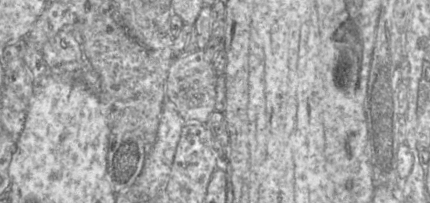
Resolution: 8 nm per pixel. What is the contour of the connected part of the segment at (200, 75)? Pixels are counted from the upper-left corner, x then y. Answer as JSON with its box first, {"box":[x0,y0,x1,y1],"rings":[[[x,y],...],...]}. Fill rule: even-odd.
{"box":[165,50,217,124],"rings":[[[203,50],[174,58],[172,61],[165,86],[165,99],[170,100],[176,107],[182,119],[198,121],[205,124],[209,115],[215,110],[217,75],[208,61]]]}

